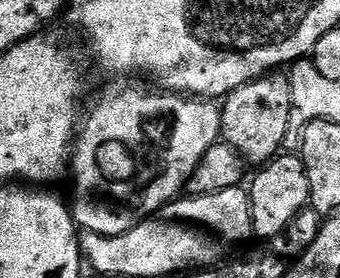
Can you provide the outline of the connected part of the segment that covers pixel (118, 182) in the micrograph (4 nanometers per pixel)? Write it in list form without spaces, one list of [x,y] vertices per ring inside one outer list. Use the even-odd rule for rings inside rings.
[[[118,80],[115,86],[110,86],[98,98],[98,103],[90,110],[90,115],[85,115],[80,129],[76,134],[76,141],[72,147],[72,178],[74,174],[74,202],[72,198],[72,213],[74,221],[83,231],[92,234],[103,234],[104,236],[116,236],[128,232],[133,226],[138,226],[145,222],[147,218],[157,215],[162,207],[169,206],[185,191],[186,182],[192,176],[204,160],[204,152],[212,148],[215,142],[219,141],[222,132],[222,111],[213,101],[195,98],[184,94],[167,92],[161,88],[149,90],[146,86],[141,86],[138,80]]]

